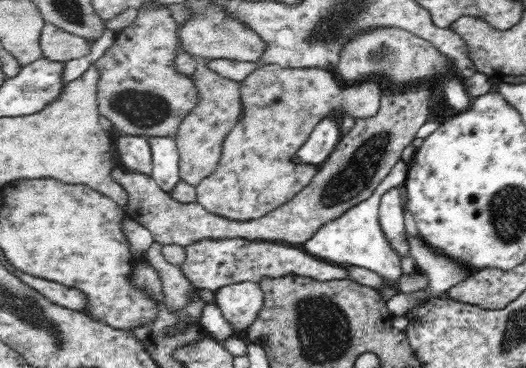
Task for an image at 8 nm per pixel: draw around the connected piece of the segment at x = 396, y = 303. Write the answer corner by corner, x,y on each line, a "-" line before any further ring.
405,232
405,238
409,242
409,256
415,260
417,272
421,272
429,278
429,288
413,292
403,298
401,298
401,294
389,296
387,308
389,308
391,316
405,316
417,302
421,302
425,298
441,296
449,288
465,282
469,276
475,274
475,270
469,270
463,264
455,262
453,258
433,250
421,236

